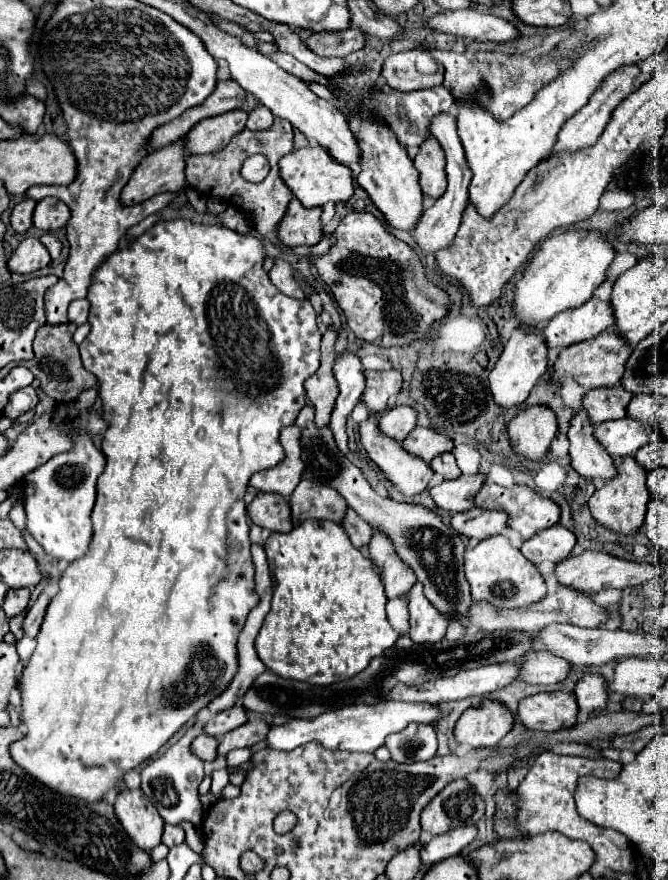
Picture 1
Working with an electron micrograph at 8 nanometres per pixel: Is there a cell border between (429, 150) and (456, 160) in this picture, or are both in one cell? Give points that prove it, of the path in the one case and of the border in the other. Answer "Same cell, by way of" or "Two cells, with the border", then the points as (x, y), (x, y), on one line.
Two cells, with the border (431, 136), (434, 136), (435, 140), (440, 142), (446, 156), (445, 170), (448, 186), (446, 192), (439, 199), (436, 199)

